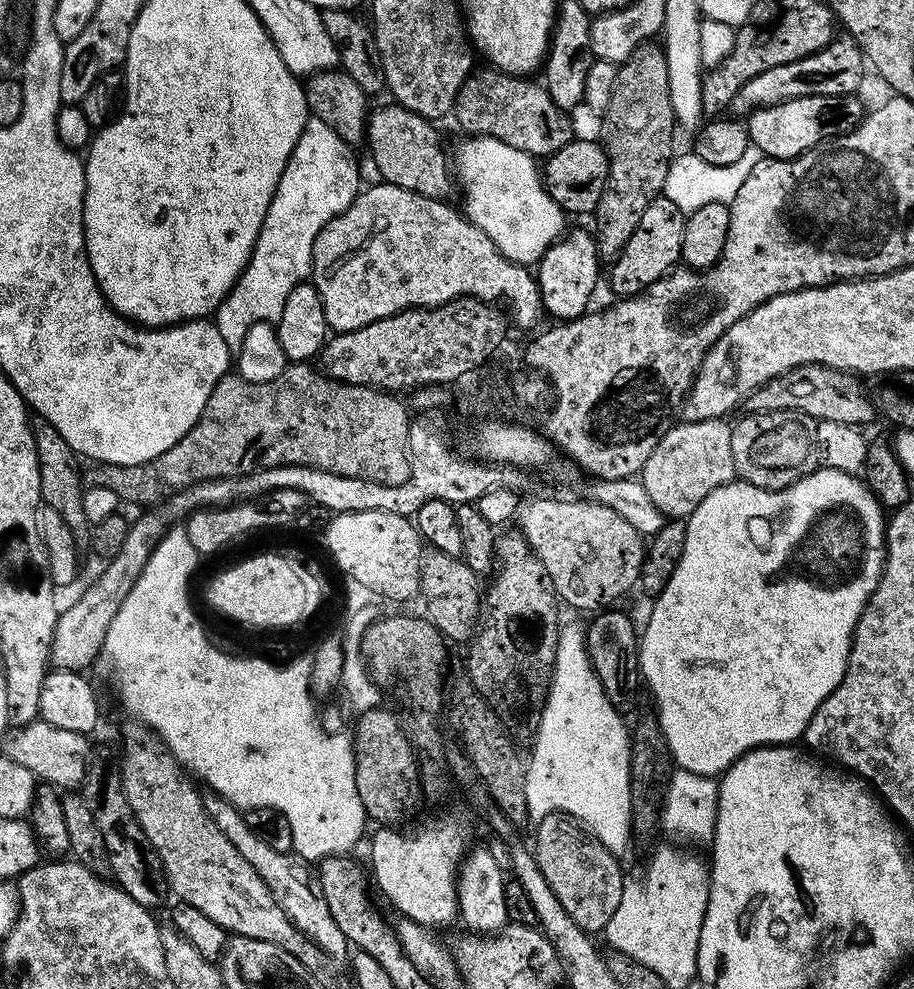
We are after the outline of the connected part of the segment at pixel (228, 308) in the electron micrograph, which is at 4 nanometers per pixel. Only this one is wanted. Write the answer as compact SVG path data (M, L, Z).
M315 118L305 119L302 134L296 139L294 150L286 162L286 170L278 182L278 190L274 190L270 210L266 210L266 218L262 222L262 230L258 234L258 242L254 246L250 262L236 280L236 285L229 290L228 297L214 313L216 329L218 334L222 334L222 342L226 342L229 353L235 354L242 350L242 338L246 338L246 330L250 330L256 320L275 322L282 314L282 306L286 306L290 290L311 277L312 251L322 226L345 212L362 188L356 165L358 156L352 152L355 151L339 134L330 130L326 122Z

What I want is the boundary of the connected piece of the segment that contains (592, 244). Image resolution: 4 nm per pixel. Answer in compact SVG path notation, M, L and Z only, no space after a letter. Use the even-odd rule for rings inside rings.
M576 228L565 231L559 240L555 240L546 250L546 254L538 262L534 275L540 285L540 302L545 313L548 312L560 322L576 320L589 311L588 303L596 292L596 283L600 280L599 250L596 238L591 231L583 232Z

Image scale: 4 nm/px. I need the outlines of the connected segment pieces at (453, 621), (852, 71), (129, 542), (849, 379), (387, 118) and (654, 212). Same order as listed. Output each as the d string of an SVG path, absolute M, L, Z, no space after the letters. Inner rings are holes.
M432 550L425 555L424 561L421 562L420 591L418 596L419 599L424 599L425 610L423 609L423 611L426 613L427 619L431 620L433 626L440 631L441 636L447 638L449 641L471 641L474 629L478 624L478 617L482 612L482 584L480 588L480 582L482 582L481 577L461 557L442 554L441 552Z
M837 38L826 45L822 50L810 54L806 58L798 58L798 62L790 62L782 66L774 66L774 70L766 70L733 98L731 107L737 108L741 114L753 112L756 108L762 108L766 104L781 104L790 98L802 96L850 96L857 91L860 79L864 76L866 61L860 47L851 38Z
M149 511L141 520L131 521L126 542L122 542L122 550L118 550L113 560L103 565L104 569L101 570L100 577L68 609L65 607L61 611L52 639L50 664L53 669L65 672L88 670L84 668L90 667L95 662L96 655L104 652L110 622L114 622L122 602L126 602L126 594L130 594L134 582L140 576L140 571L146 566L150 554L156 549L156 543L164 537L166 523L164 524L163 518L156 512L159 511Z
M806 364L766 382L755 388L746 399L748 412L769 412L770 410L798 410L813 416L817 422L829 420L843 424L865 426L874 417L874 405L865 385L853 373L840 372L837 368L821 364Z
M387 102L381 108L373 107L368 114L366 125L366 152L374 158L374 163L382 169L385 184L402 186L402 190L417 192L435 200L448 198L454 192L454 172L450 167L450 156L444 153L444 140L440 137L437 125L424 116L406 110L401 104Z
M663 194L656 196L646 210L642 210L642 218L638 218L638 230L630 234L630 242L620 255L615 257L612 268L612 288L617 297L634 296L643 292L656 280L667 276L681 263L680 251L682 250L682 234L686 213L678 210L670 198Z

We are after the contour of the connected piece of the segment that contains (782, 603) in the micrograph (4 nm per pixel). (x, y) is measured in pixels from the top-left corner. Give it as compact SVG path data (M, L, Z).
M819 467L809 476L795 480L790 486L776 492L768 492L739 478L723 484L706 498L702 498L692 515L687 517L686 550L678 562L678 570L666 582L659 596L655 597L648 625L642 628L638 640L640 675L646 688L656 699L655 719L658 721L672 759L683 771L699 776L719 777L742 754L752 748L773 744L791 745L804 735L810 718L822 706L822 702L842 682L852 635L866 602L874 594L884 569L886 555L886 512L875 493L859 475Z

